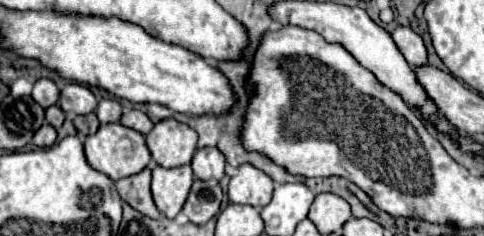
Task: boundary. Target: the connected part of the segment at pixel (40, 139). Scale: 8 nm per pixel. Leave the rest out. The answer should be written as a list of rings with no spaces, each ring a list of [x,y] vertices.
[[[45,123],[45,125],[33,135],[33,143],[35,143],[37,147],[51,147],[51,145],[55,143],[55,139],[57,139],[57,133],[55,133],[55,129],[53,129],[49,123]]]

